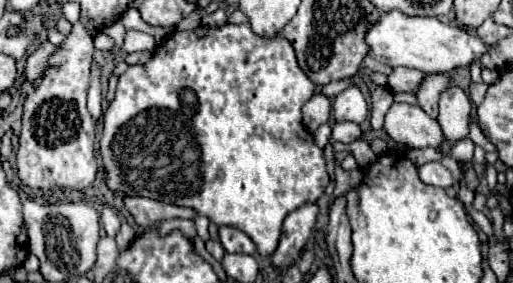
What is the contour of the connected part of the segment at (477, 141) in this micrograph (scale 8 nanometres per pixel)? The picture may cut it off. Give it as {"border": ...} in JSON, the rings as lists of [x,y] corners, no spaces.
{"border":[[[471,119],[469,129],[470,132],[468,137],[475,145],[482,147],[486,152],[497,151],[496,146],[487,139],[487,137],[482,133],[479,124],[473,119]]]}

